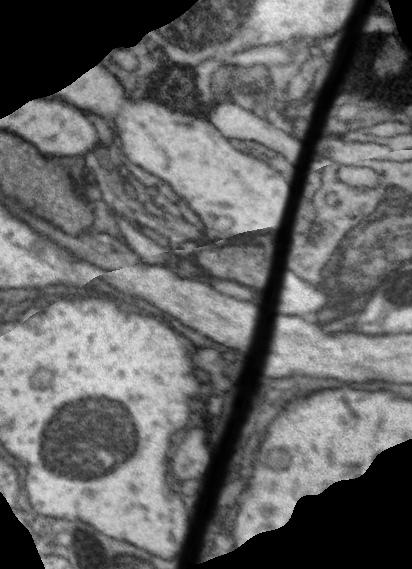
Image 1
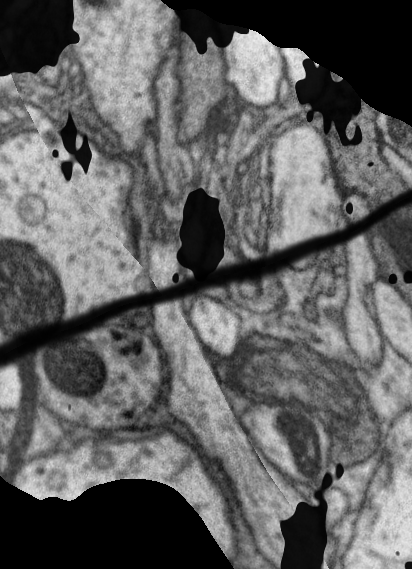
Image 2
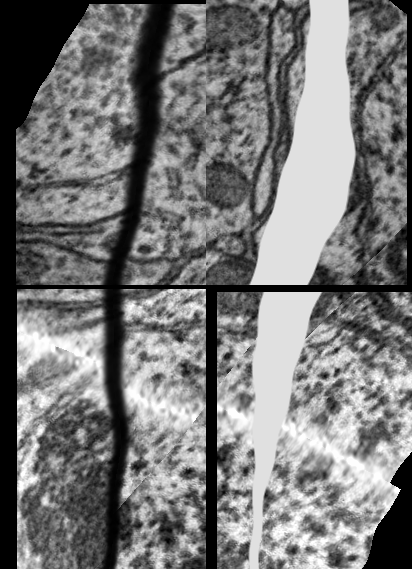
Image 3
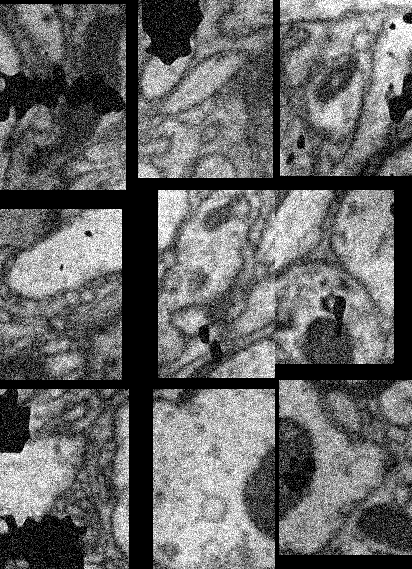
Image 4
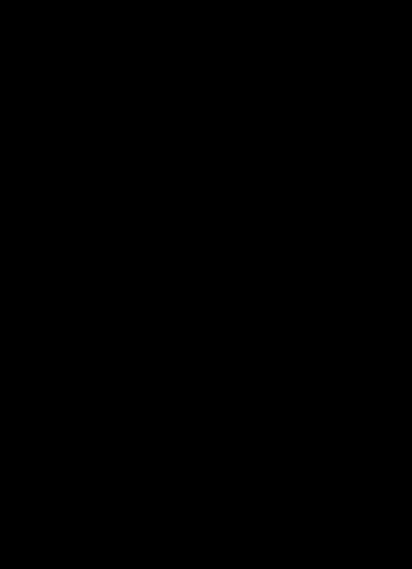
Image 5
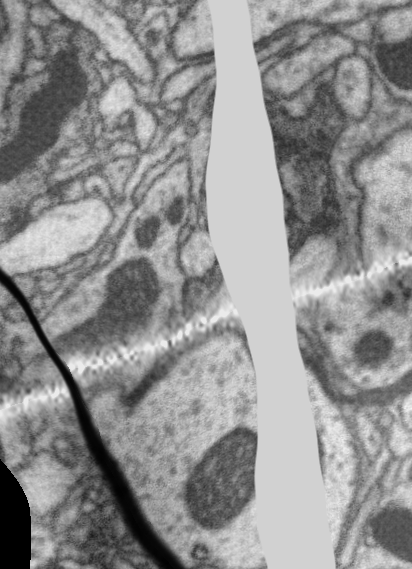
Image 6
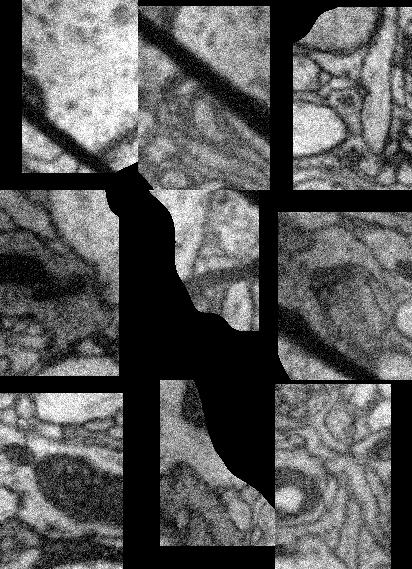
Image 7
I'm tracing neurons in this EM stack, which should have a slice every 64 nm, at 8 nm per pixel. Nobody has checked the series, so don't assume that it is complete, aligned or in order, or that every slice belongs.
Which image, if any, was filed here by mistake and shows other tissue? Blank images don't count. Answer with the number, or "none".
3

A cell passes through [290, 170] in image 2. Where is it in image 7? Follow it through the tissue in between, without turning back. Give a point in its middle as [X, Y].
[79, 398]

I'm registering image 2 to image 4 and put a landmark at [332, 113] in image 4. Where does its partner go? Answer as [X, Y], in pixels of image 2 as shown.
[278, 434]

